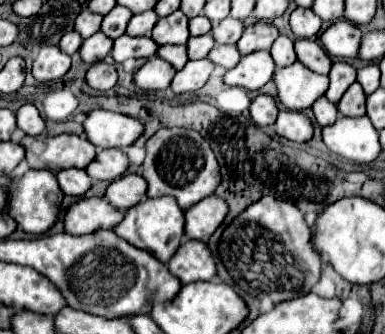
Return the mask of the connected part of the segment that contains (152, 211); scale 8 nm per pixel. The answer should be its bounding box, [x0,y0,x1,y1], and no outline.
[113,197,185,263]

